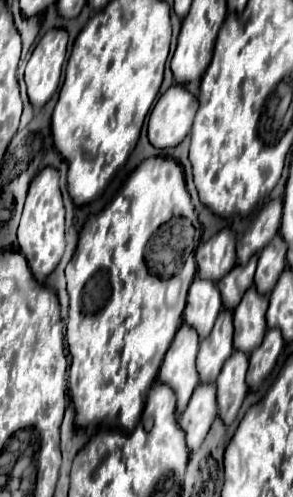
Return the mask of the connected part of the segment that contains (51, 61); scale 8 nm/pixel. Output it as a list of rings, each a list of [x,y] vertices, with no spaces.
[[[64,29],[48,31],[36,45],[26,65],[26,87],[34,109],[44,107],[60,85],[62,65],[66,61],[68,33]]]

